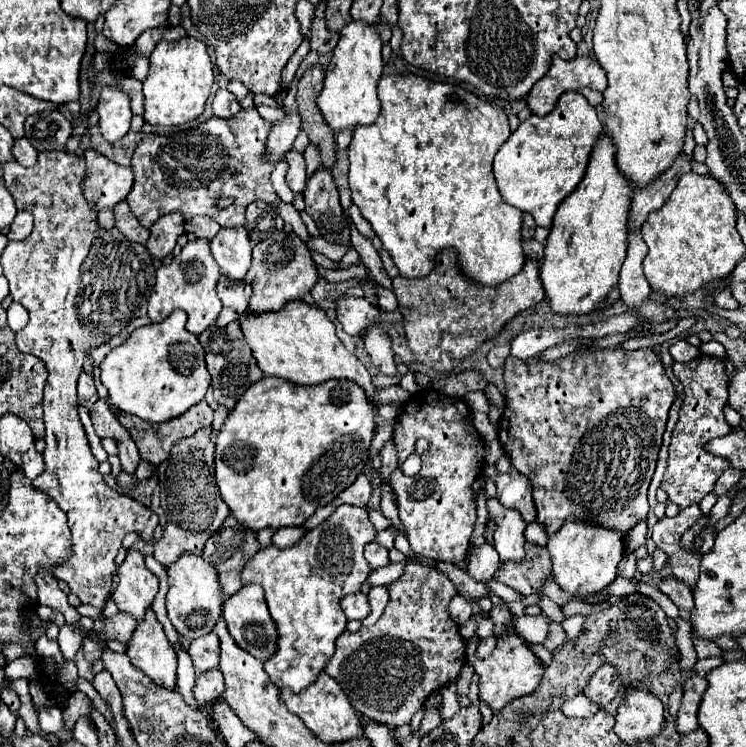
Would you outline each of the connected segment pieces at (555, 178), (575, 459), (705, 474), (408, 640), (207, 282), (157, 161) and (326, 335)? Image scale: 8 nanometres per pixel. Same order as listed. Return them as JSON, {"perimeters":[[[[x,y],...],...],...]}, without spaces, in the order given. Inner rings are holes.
{"perimeters":[[[[566,91],[548,115],[530,115],[498,149],[494,179],[502,199],[512,207],[530,213],[538,227],[550,227],[558,203],[582,181],[594,145],[602,135],[604,125],[596,109],[580,93]]],[[[600,349],[600,351],[588,351],[584,355],[572,355],[572,357],[562,357],[550,363],[542,363],[536,357],[520,361],[516,357],[506,359],[504,367],[504,381],[506,381],[506,407],[500,419],[498,427],[498,439],[502,443],[504,453],[510,457],[512,467],[518,469],[522,475],[526,475],[532,481],[532,495],[536,503],[536,521],[544,525],[546,535],[554,535],[570,517],[580,519],[582,523],[596,525],[596,527],[608,527],[616,529],[622,535],[626,535],[638,521],[644,521],[648,515],[648,485],[652,479],[652,473],[656,469],[656,459],[658,459],[658,449],[662,443],[662,433],[666,429],[668,421],[668,409],[674,403],[674,385],[664,373],[664,367],[660,363],[660,357],[650,351],[650,349],[638,349],[638,351],[622,351],[622,349]]],[[[700,355],[688,363],[674,363],[674,375],[684,385],[684,403],[680,409],[680,419],[672,433],[672,443],[668,449],[668,467],[662,479],[662,489],[668,493],[668,499],[676,503],[680,509],[700,503],[706,497],[716,479],[722,475],[730,463],[722,457],[716,457],[704,449],[704,445],[714,439],[730,433],[730,425],[724,419],[724,405],[726,405],[726,373],[724,361]]],[[[408,561],[402,577],[388,585],[388,595],[390,601],[372,627],[338,637],[336,653],[324,671],[338,681],[358,715],[396,729],[410,723],[428,695],[458,679],[466,641],[448,611],[456,589],[436,569]]],[[[206,239],[188,241],[188,245],[172,259],[170,265],[162,265],[156,271],[156,285],[148,299],[148,317],[152,323],[164,321],[174,309],[182,309],[188,313],[188,331],[200,335],[210,325],[214,325],[222,303],[216,295],[216,283],[220,279],[220,267],[210,255],[210,247]]],[[[242,109],[236,117],[210,117],[194,129],[174,131],[170,135],[144,135],[132,155],[130,167],[134,173],[134,185],[126,203],[142,227],[150,227],[156,219],[168,213],[182,213],[184,221],[204,215],[218,221],[222,227],[238,227],[244,225],[246,207],[252,201],[262,199],[282,215],[284,223],[294,227],[294,233],[302,237],[302,241],[306,241],[310,235],[298,211],[292,203],[278,199],[270,183],[274,165],[264,159],[270,129],[272,123],[262,119],[256,109]],[[220,199],[234,201],[230,207],[218,207]]],[[[290,301],[288,307],[284,307],[282,311],[242,317],[240,325],[264,375],[280,377],[298,385],[318,385],[332,377],[348,379],[366,391],[374,407],[390,403],[404,405],[410,399],[410,395],[400,385],[378,389],[372,383],[372,377],[366,371],[366,367],[350,351],[346,351],[342,341],[336,337],[334,323],[326,317],[326,313],[320,307],[312,307],[302,301]]]]}

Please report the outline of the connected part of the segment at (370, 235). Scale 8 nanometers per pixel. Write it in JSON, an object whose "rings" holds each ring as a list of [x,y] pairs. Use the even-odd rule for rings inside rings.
{"rings":[[[352,203],[350,205],[350,217],[352,217],[352,221],[354,221],[354,225],[356,225],[356,229],[366,237],[366,239],[374,239],[376,237],[376,233],[374,233],[374,229],[372,229],[372,225],[360,215],[360,211],[358,211],[358,207]]]}

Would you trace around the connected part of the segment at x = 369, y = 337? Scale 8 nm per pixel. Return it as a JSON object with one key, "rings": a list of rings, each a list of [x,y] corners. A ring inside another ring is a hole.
{"rings":[[[378,325],[370,327],[364,333],[364,345],[366,345],[366,351],[372,359],[372,365],[378,371],[382,371],[384,375],[390,375],[390,377],[394,377],[398,373],[394,353],[390,349],[390,337]]]}

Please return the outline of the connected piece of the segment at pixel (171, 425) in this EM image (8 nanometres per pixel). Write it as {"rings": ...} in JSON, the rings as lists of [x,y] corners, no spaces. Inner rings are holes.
{"rings":[[[200,401],[196,403],[194,407],[190,407],[184,415],[172,419],[172,421],[164,421],[164,423],[158,423],[158,425],[150,425],[146,421],[142,421],[140,417],[132,417],[132,415],[126,415],[126,413],[120,413],[118,421],[128,429],[128,433],[132,435],[134,443],[138,445],[138,451],[140,451],[140,459],[148,461],[152,467],[158,467],[162,461],[168,459],[172,447],[176,443],[180,443],[180,439],[184,437],[190,437],[196,433],[196,429],[202,429],[202,427],[210,427],[212,425],[212,409],[206,401]]]}

